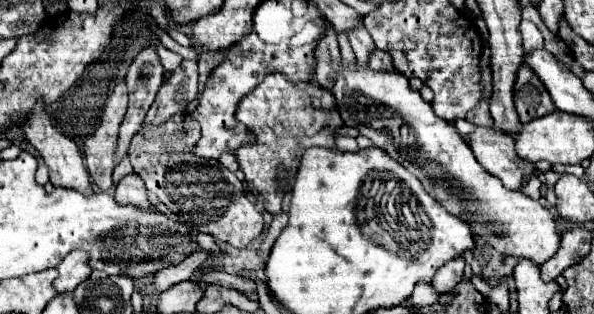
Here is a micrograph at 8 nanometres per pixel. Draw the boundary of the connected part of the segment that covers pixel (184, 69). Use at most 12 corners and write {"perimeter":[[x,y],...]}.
{"perimeter":[[197,61],[159,89],[145,125],[161,125],[197,97]]}

